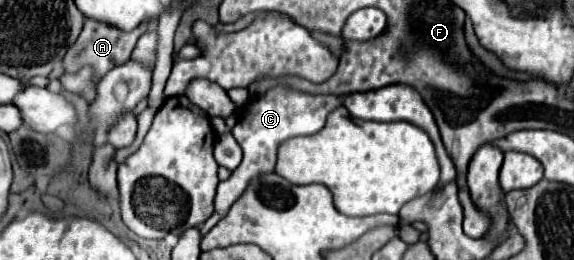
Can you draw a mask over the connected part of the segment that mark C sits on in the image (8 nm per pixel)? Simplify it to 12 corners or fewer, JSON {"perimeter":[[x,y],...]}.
{"perimeter":[[275,87],[231,131],[243,161],[219,183],[225,215],[255,175],[275,169],[279,143],[317,133],[335,95]]}

